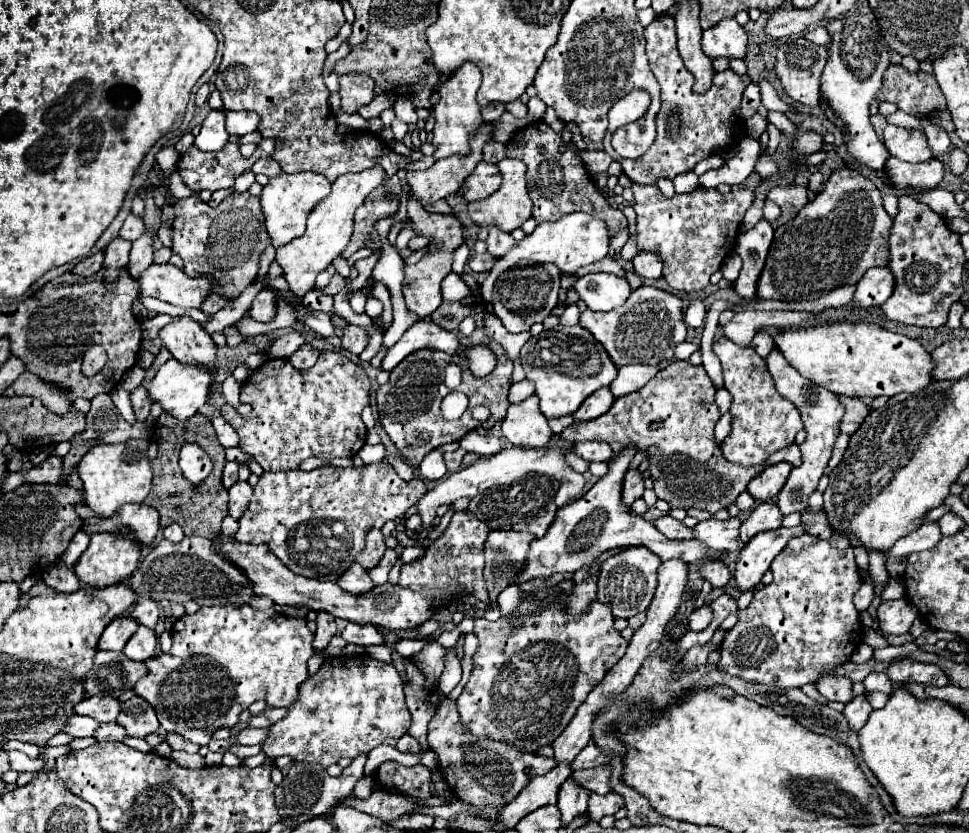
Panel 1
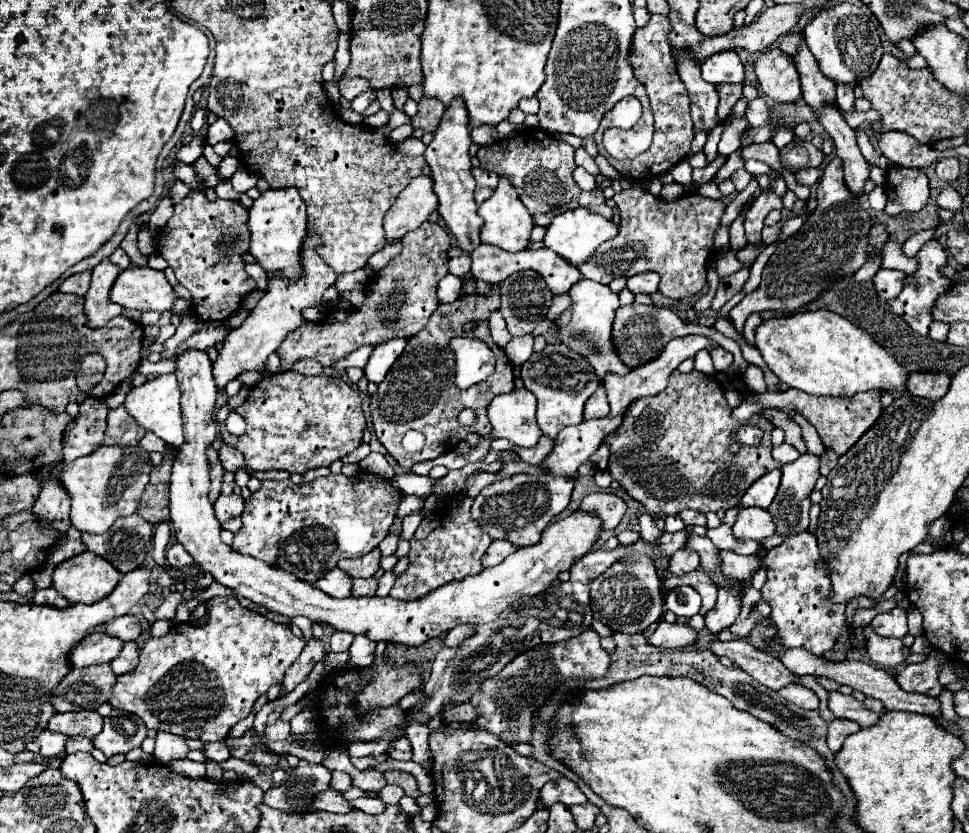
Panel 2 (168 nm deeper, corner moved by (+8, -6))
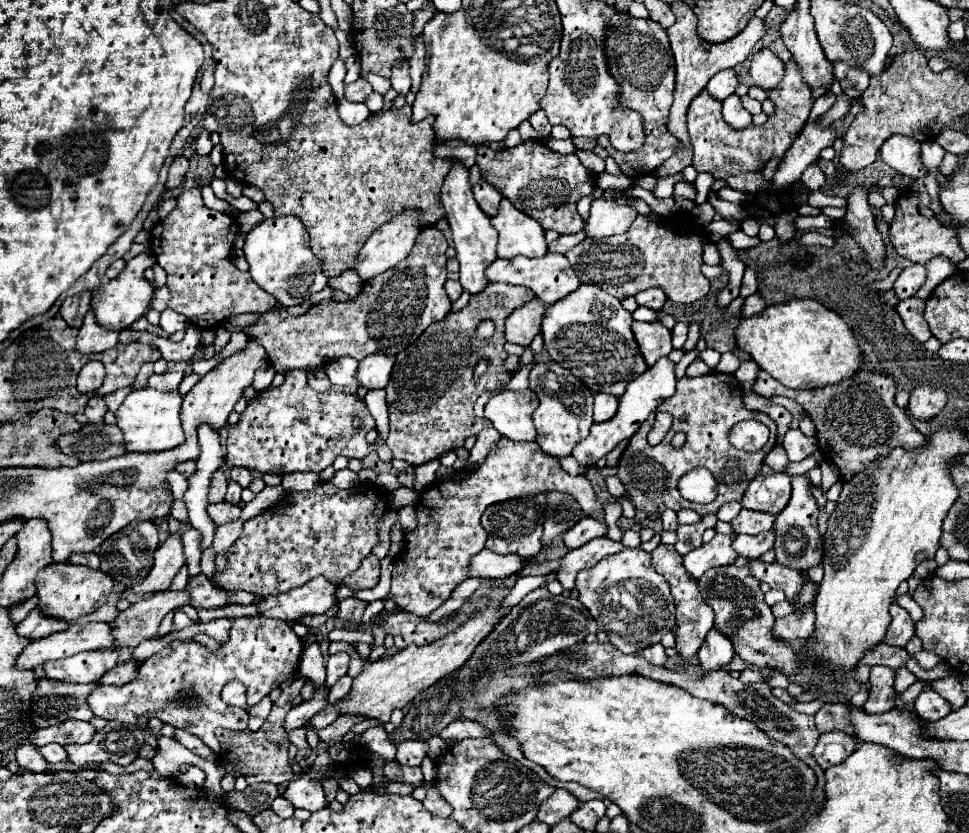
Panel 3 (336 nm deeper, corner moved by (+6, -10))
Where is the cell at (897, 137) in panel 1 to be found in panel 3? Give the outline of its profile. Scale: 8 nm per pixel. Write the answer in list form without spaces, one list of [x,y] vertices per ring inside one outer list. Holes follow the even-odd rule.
[[[890,136],[880,148],[882,160],[896,172],[918,180],[926,176],[926,170],[920,160],[920,142],[908,136]]]

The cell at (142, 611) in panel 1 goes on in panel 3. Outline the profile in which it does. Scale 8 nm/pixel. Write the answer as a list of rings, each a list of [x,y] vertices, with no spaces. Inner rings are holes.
[[[108,622],[70,624],[68,630],[34,640],[18,658],[18,668],[38,668],[46,660],[72,656],[84,650],[98,650],[112,646],[112,628]]]

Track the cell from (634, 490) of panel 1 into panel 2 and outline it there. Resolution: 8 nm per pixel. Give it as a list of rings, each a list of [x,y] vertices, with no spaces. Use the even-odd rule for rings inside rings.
[[[610,492],[588,494],[582,504],[582,512],[594,512],[602,520],[602,530],[614,530],[626,512],[626,504],[622,498]]]

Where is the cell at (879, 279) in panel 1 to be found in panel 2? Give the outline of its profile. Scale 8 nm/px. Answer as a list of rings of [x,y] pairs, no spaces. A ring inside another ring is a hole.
[[[880,268],[874,276],[874,286],[876,292],[884,298],[884,300],[892,300],[894,296],[898,296],[898,292],[902,292],[902,284],[906,280],[906,274],[900,270],[886,270]]]

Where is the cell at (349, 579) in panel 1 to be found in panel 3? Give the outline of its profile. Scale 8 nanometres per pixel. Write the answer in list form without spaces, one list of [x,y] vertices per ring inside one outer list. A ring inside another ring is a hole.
[[[324,576],[310,580],[298,588],[292,588],[284,594],[266,596],[258,602],[260,614],[276,620],[298,620],[304,614],[324,614],[338,604],[336,598],[338,584],[332,584]]]

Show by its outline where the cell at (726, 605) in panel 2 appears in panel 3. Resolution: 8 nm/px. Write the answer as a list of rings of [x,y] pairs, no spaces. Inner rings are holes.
[[[712,628],[698,650],[698,660],[704,672],[710,668],[724,668],[734,656],[732,642],[718,628]]]

